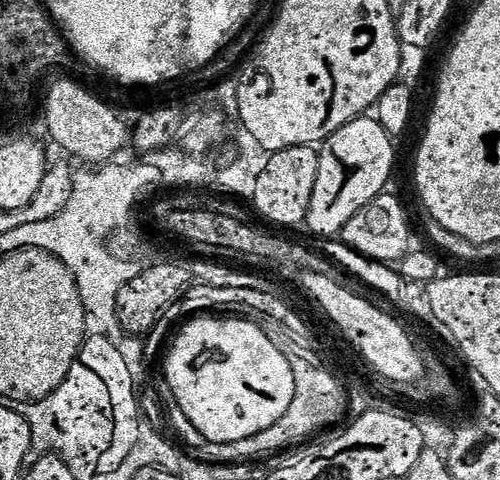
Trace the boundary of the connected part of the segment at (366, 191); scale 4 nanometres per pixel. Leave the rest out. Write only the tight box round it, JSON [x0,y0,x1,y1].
[312,116,395,235]

